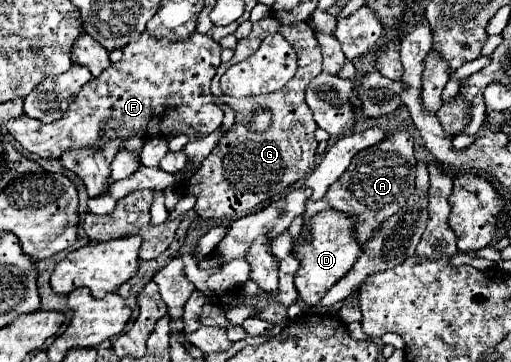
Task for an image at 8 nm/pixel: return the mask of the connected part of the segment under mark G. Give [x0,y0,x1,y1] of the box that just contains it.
[184,17,322,217]

